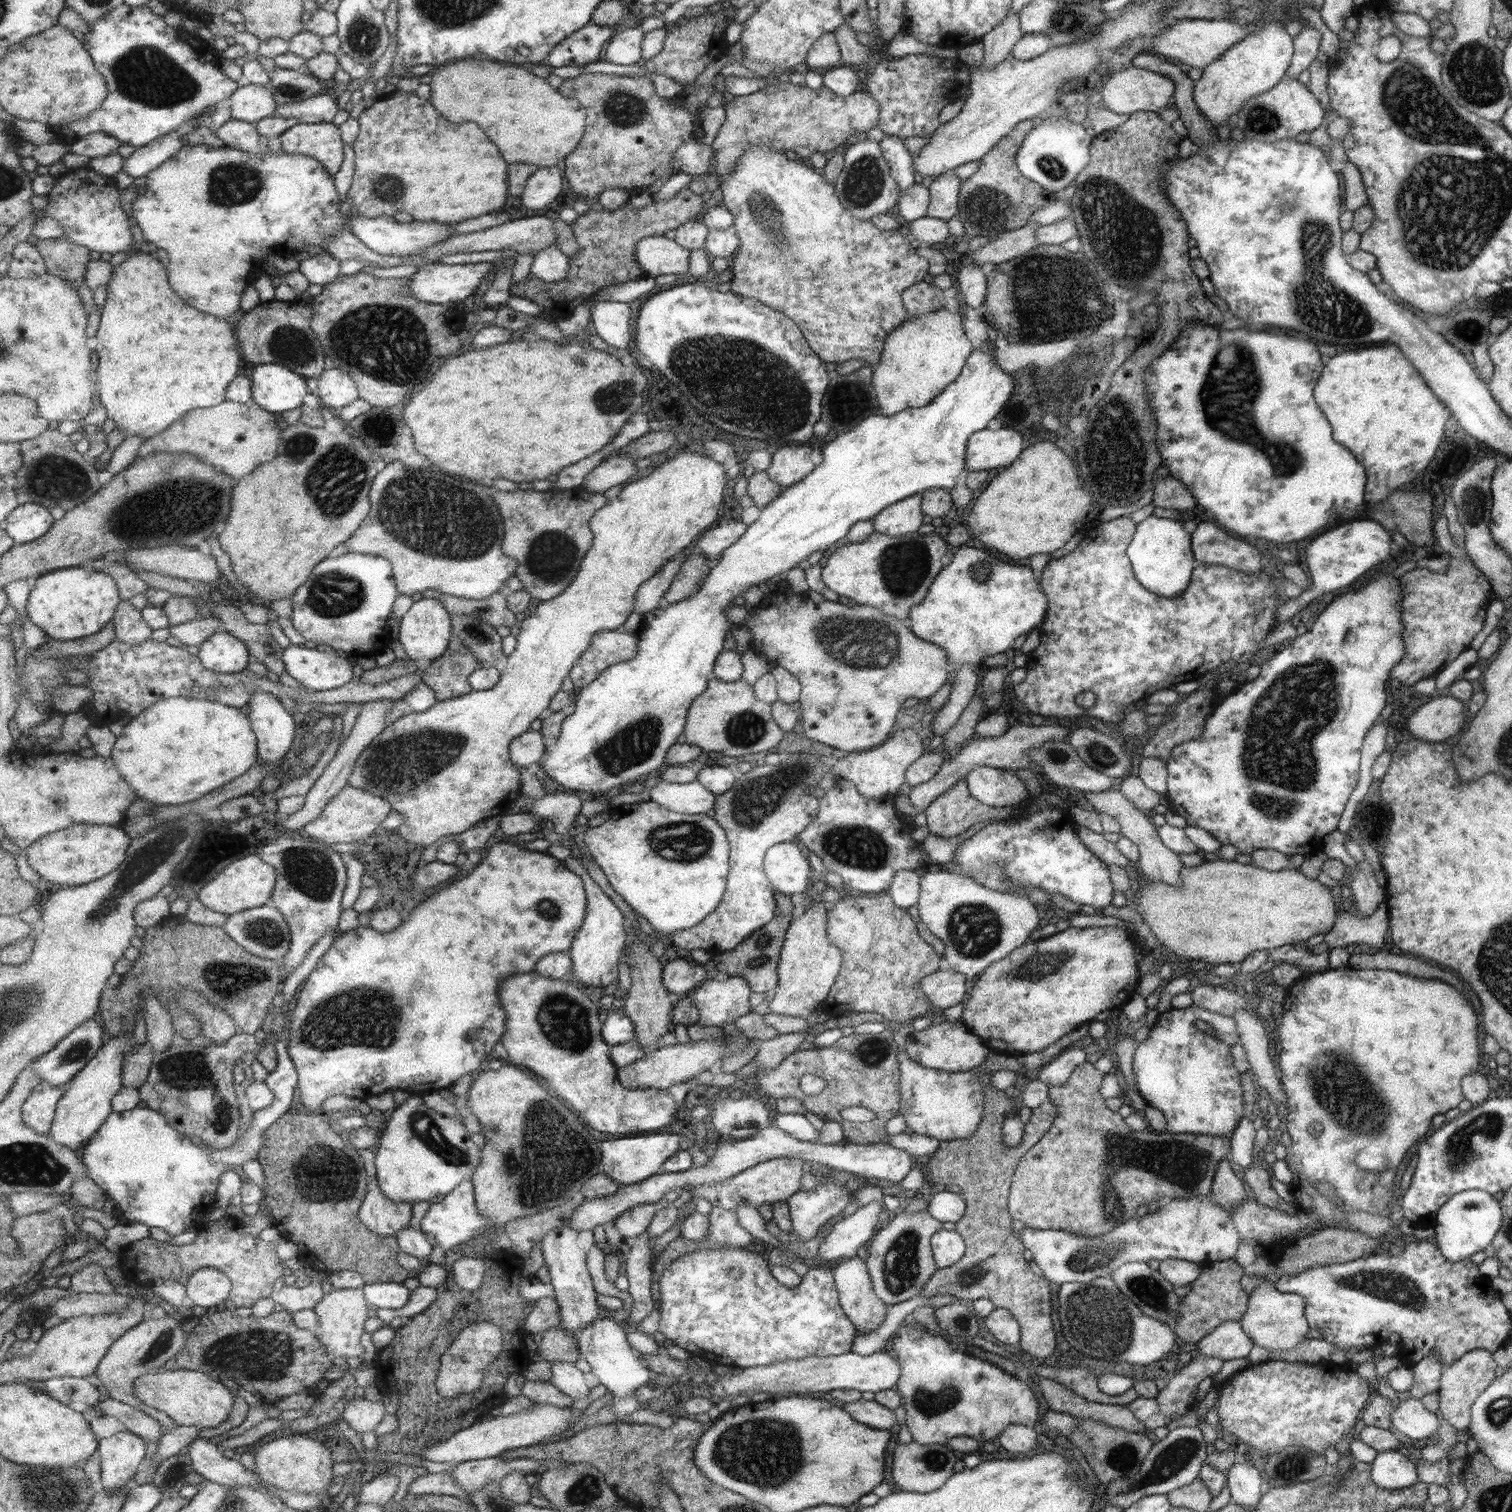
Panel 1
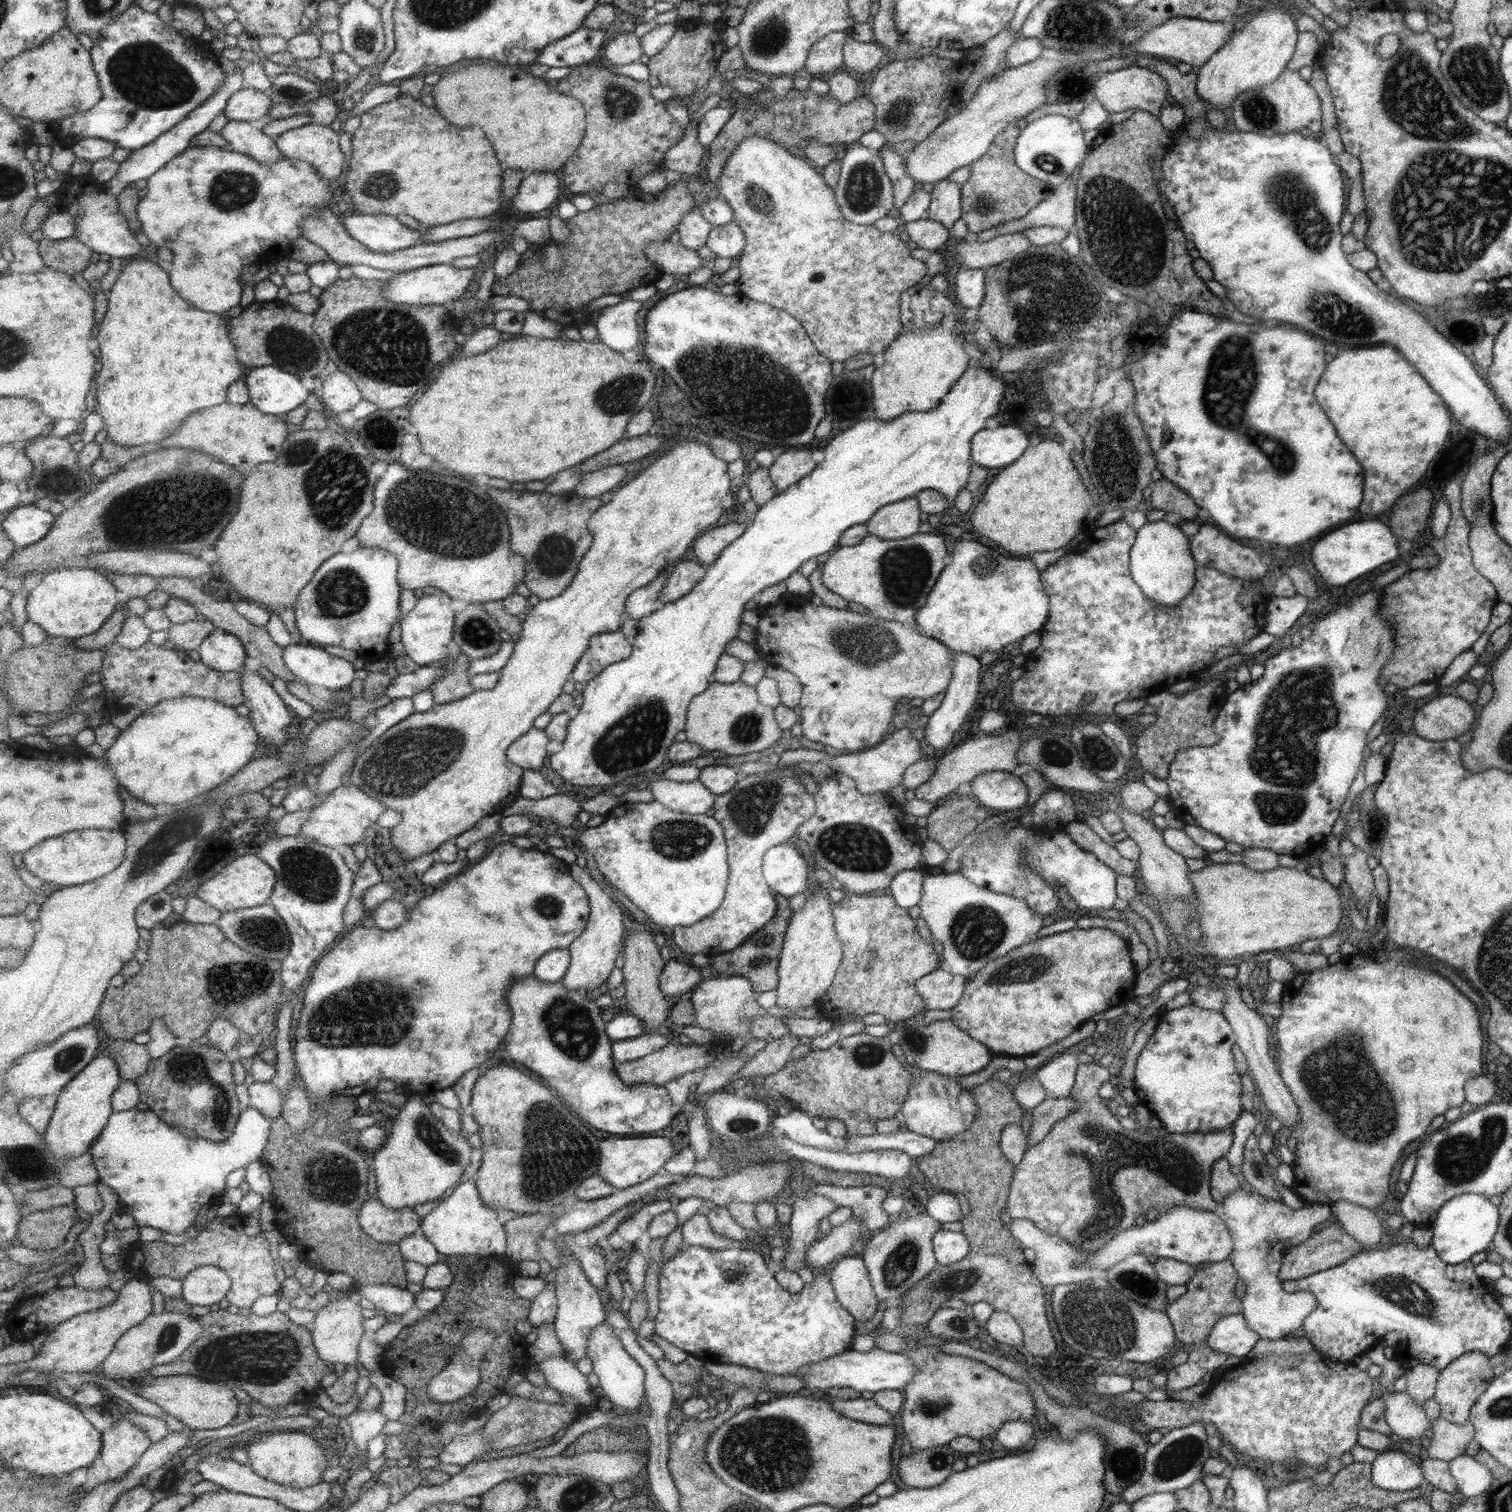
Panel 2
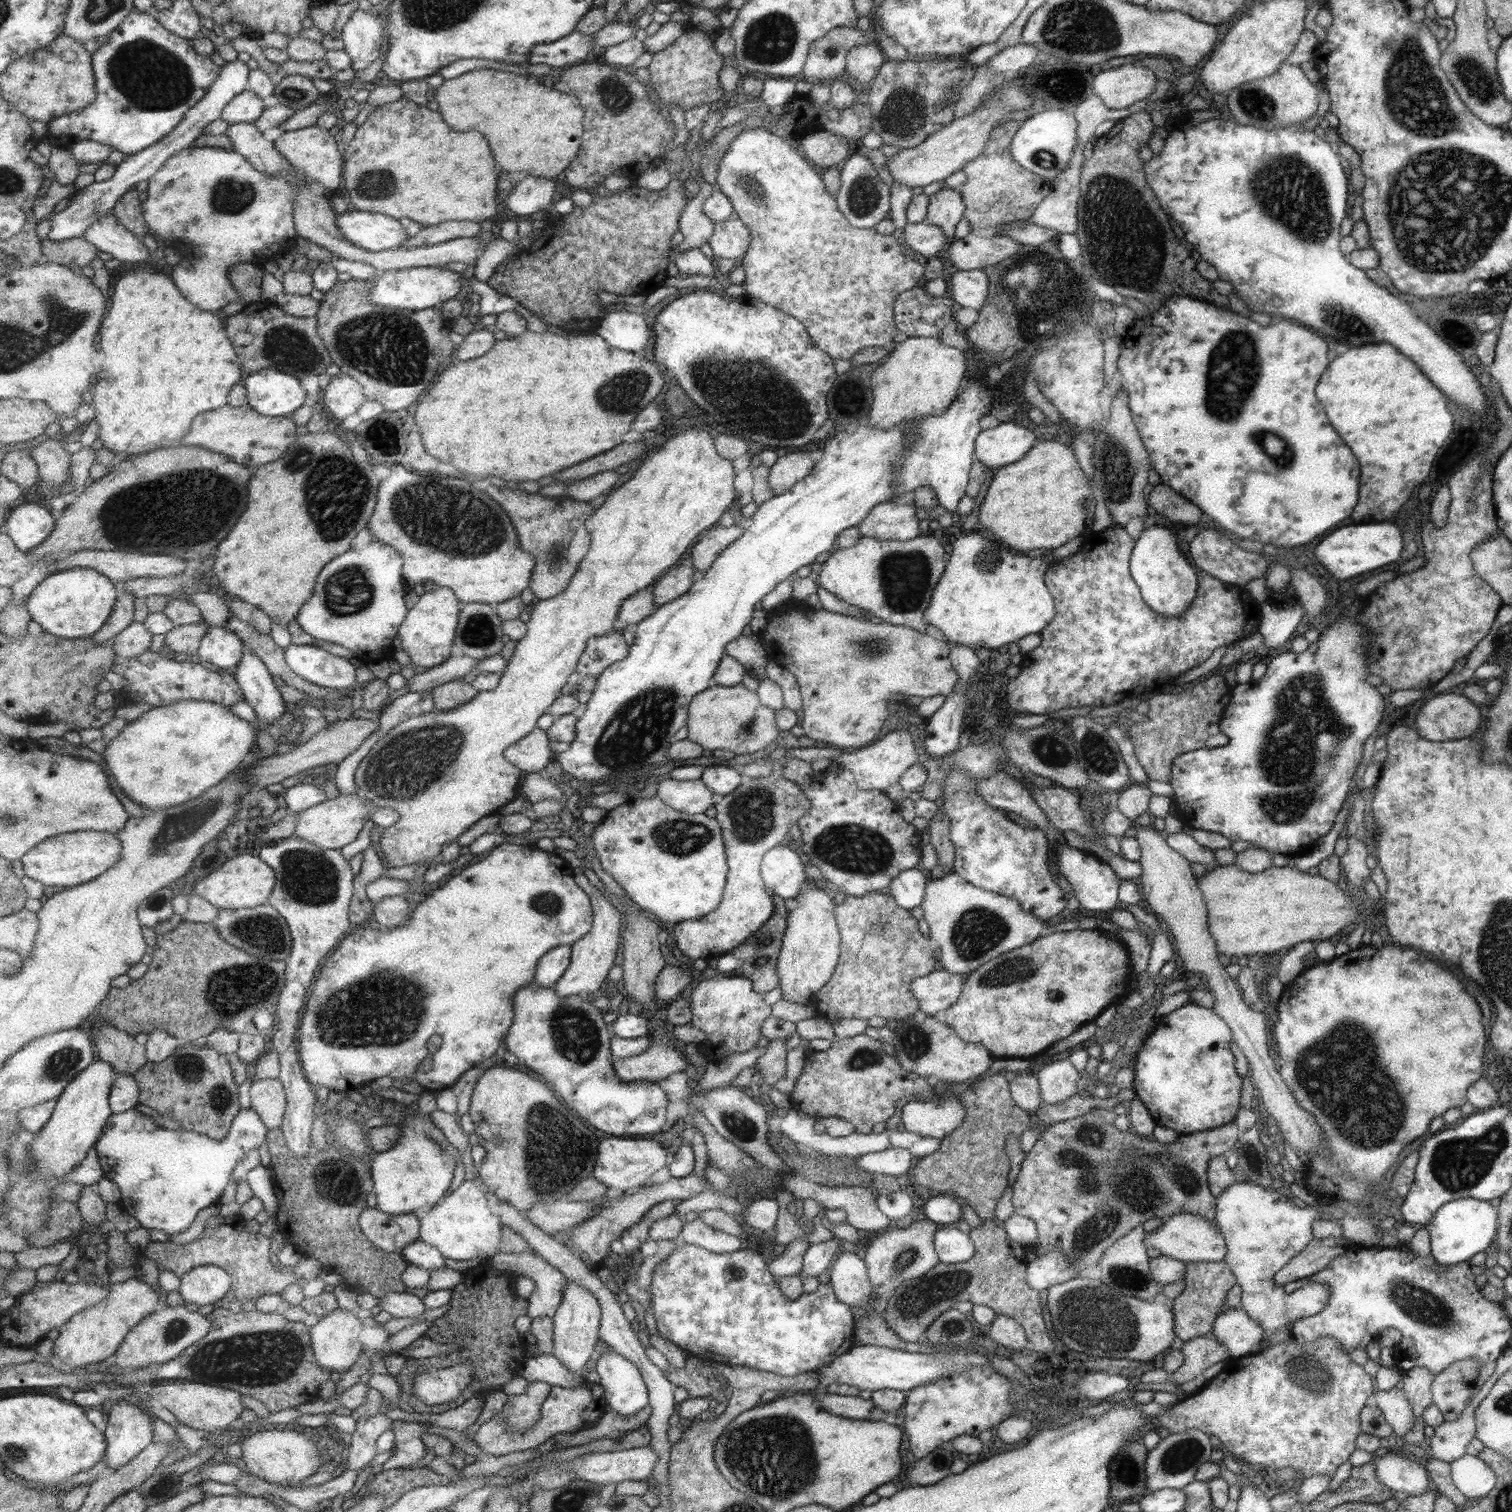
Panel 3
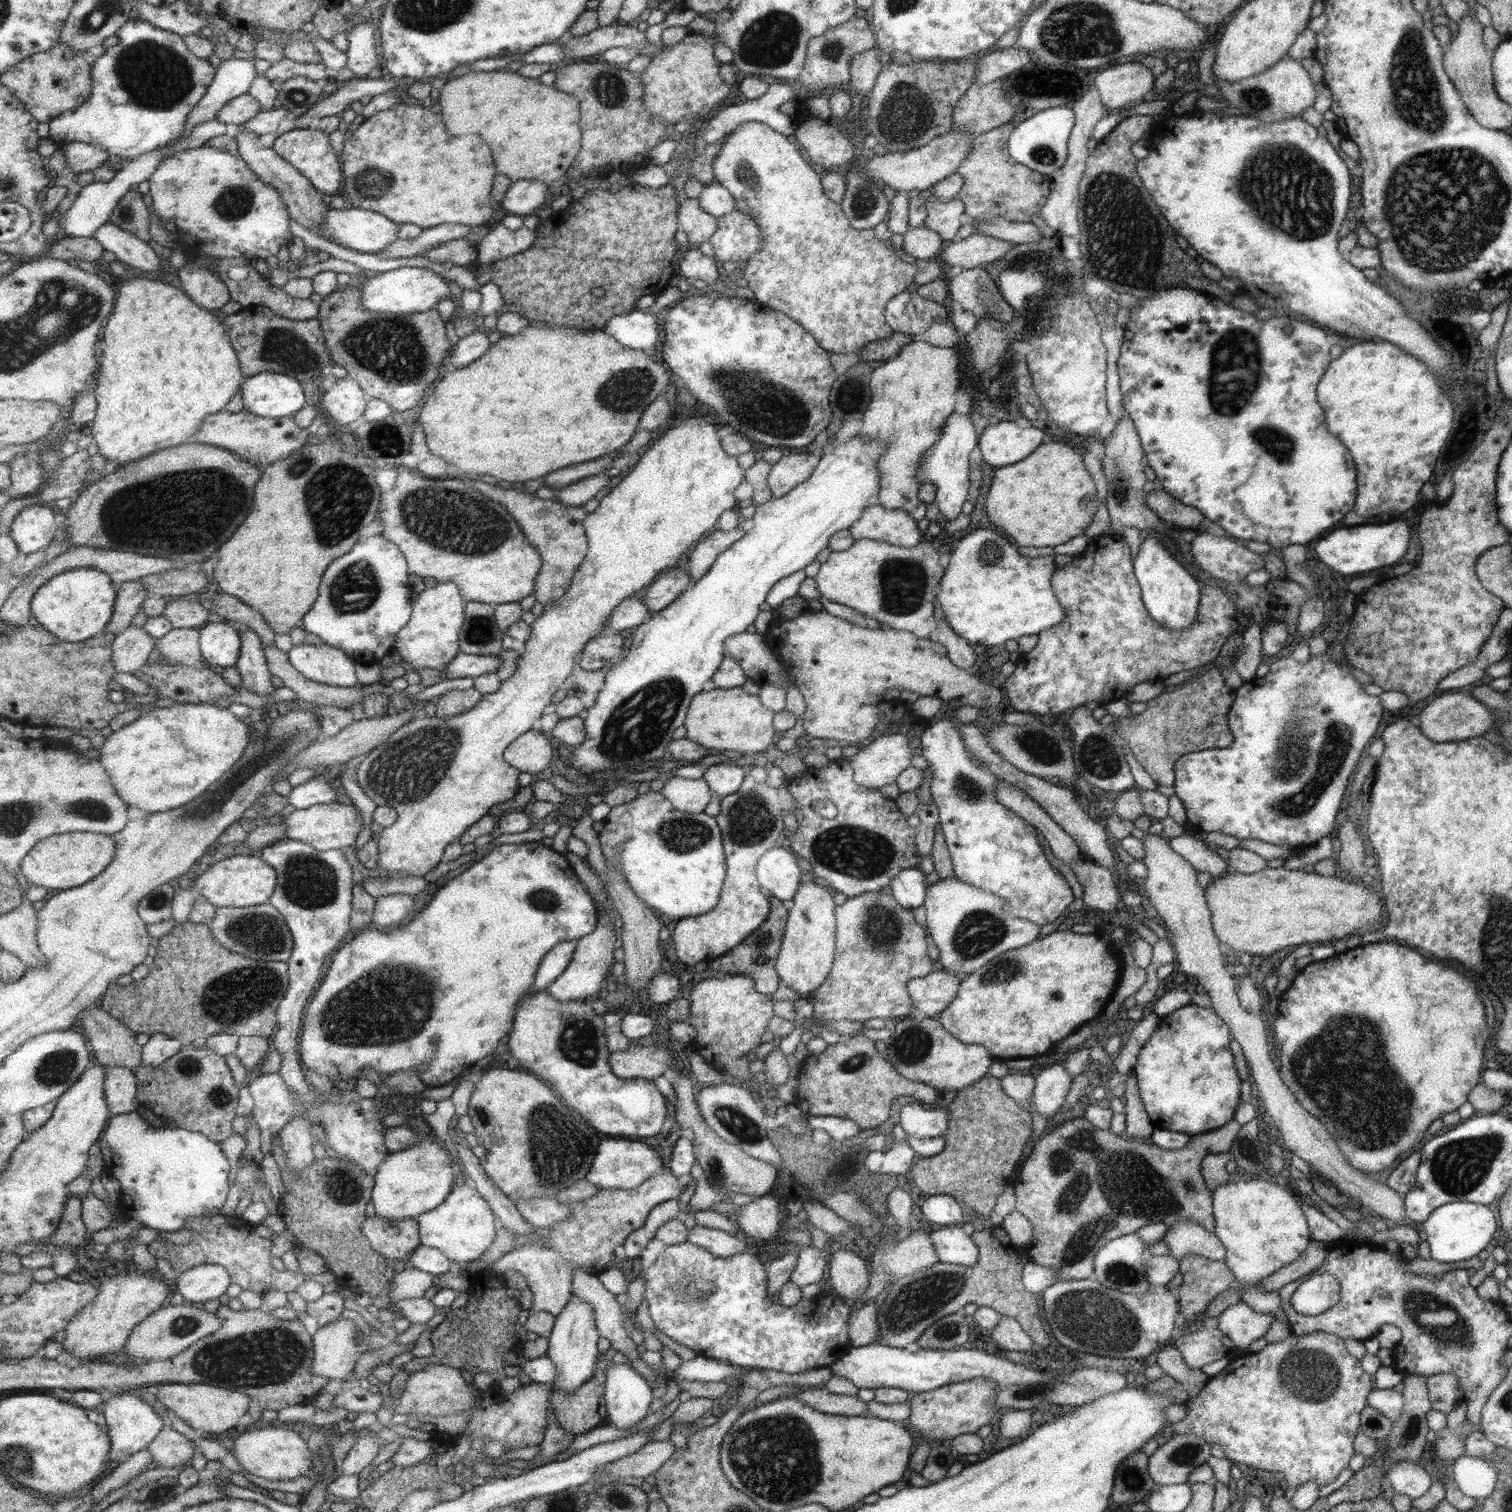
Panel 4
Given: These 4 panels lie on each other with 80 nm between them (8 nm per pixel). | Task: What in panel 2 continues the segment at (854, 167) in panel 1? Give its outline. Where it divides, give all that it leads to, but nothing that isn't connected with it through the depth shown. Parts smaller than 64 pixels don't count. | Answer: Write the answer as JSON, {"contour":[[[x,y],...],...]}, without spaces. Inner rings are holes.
{"contour":[[[862,145],[843,150],[838,181],[833,192],[842,215],[855,224],[873,224],[875,220],[887,216],[894,206],[891,181],[884,172],[882,159],[876,155],[876,151]]]}

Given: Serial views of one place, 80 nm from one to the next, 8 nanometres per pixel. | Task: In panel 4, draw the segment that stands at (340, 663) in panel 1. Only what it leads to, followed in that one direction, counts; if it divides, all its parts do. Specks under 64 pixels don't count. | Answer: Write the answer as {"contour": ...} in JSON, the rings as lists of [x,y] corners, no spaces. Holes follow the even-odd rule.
{"contour":[[[295,645],[288,652],[291,664],[309,680],[335,687],[359,686],[357,660],[331,645]]]}

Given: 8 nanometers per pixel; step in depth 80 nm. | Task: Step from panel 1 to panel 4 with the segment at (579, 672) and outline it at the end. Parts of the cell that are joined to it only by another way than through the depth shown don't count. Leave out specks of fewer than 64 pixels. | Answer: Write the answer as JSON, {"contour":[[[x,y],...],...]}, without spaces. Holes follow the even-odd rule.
{"contour":[[[617,633],[596,636],[582,652],[580,667],[583,671],[599,671],[609,664],[613,656],[623,652],[623,638]]]}

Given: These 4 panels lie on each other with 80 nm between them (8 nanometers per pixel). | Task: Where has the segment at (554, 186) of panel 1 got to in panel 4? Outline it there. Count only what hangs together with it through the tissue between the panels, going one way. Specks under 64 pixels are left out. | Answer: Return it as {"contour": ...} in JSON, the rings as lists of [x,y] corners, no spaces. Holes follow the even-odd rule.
{"contour":[[[519,179],[514,183],[501,206],[508,212],[519,216],[535,215],[535,212],[543,208],[549,196],[549,184],[539,182],[537,179]]]}

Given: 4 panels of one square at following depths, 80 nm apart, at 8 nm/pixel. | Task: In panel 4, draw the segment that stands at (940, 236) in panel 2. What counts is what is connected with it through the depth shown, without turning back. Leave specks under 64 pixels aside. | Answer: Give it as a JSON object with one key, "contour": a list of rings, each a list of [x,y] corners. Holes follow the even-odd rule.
{"contour":[[[925,226],[909,227],[902,236],[903,251],[919,260],[933,259],[939,248],[943,248],[942,238]]]}

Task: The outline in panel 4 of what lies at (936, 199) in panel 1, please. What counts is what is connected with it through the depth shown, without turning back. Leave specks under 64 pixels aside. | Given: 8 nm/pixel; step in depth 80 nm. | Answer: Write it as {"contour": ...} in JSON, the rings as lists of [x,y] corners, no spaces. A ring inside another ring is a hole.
{"contour":[[[935,196],[926,198],[926,217],[923,226],[934,230],[944,243],[956,239],[955,233],[959,228],[959,218],[965,212],[965,205],[957,198],[942,202],[935,200]]]}

